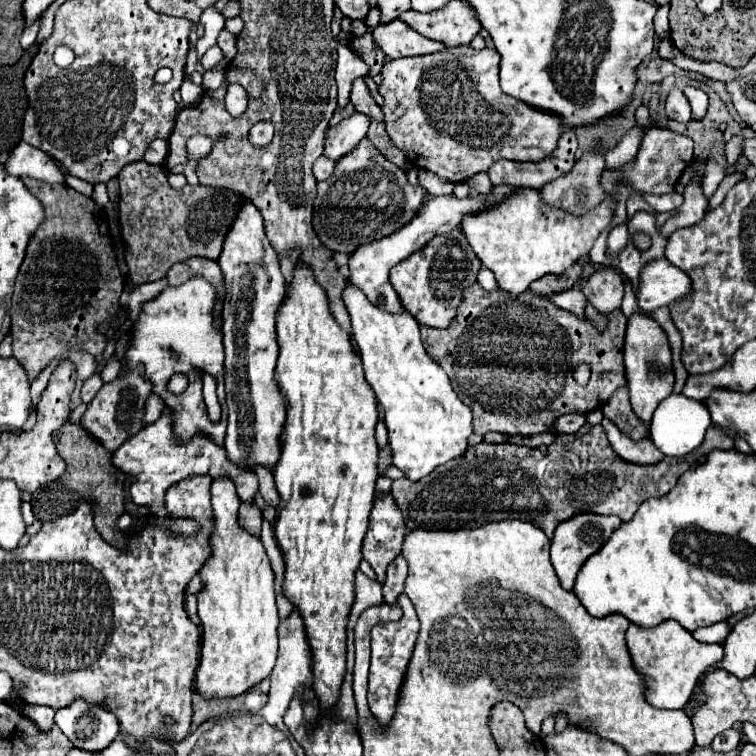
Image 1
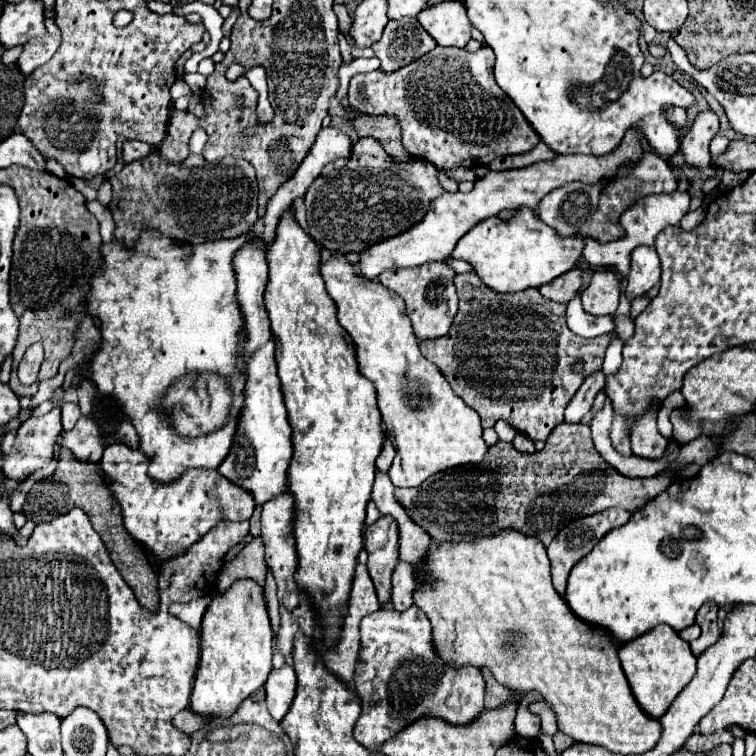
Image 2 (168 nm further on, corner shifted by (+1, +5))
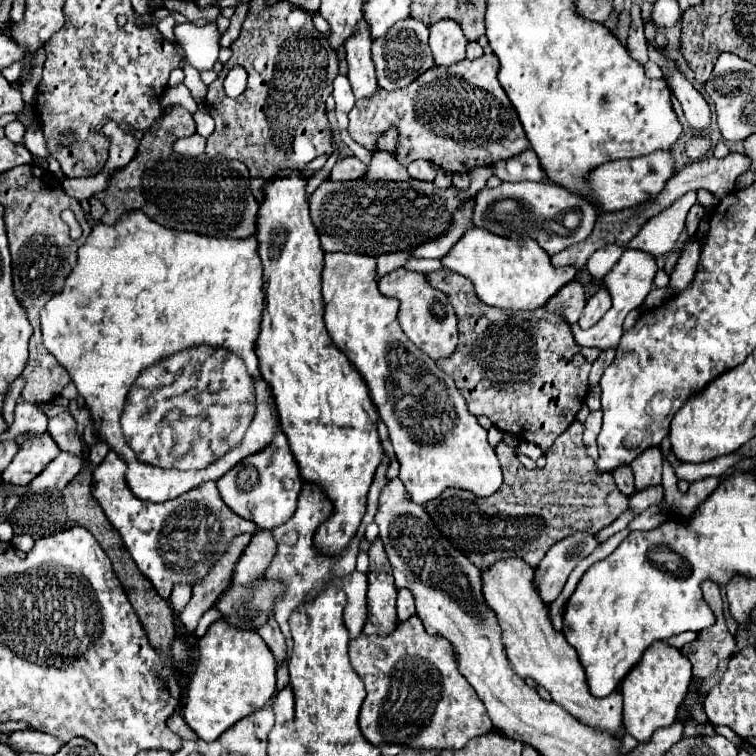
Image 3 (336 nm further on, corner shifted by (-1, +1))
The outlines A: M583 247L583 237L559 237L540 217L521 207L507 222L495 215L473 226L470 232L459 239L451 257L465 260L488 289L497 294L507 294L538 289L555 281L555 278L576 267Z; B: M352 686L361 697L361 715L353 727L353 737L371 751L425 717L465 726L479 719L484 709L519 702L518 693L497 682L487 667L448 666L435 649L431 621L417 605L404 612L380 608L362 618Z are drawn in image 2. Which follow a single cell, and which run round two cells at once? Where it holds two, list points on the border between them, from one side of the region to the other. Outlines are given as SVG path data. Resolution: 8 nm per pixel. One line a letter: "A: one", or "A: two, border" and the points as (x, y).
A: one
B: two, border (480, 669), (479, 671), (483, 679), (484, 708)

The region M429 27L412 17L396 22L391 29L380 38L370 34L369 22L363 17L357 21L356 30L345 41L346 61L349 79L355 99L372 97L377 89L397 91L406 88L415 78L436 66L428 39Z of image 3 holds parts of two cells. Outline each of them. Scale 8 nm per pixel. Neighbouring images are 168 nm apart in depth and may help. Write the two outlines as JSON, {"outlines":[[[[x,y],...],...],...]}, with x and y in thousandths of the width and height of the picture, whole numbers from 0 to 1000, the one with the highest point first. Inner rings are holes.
{"outlines":[[[[480,22],[472,28],[468,45],[455,57],[462,87],[458,101],[470,131],[492,128],[501,118],[491,70],[493,56],[488,29]]],[[[542,22],[524,29],[508,48],[495,52],[491,70],[503,116],[515,122],[537,116],[549,103],[577,87],[566,60],[567,48],[567,36]]]]}

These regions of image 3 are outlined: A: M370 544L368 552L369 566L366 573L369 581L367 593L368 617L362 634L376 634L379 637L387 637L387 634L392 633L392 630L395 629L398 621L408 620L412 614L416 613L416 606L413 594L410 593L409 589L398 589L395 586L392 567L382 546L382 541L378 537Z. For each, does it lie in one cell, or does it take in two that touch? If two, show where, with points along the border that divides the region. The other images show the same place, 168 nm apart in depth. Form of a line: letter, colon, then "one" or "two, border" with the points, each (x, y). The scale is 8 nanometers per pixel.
A: two, border (398, 589), (395, 596), (395, 611), (398, 620)

